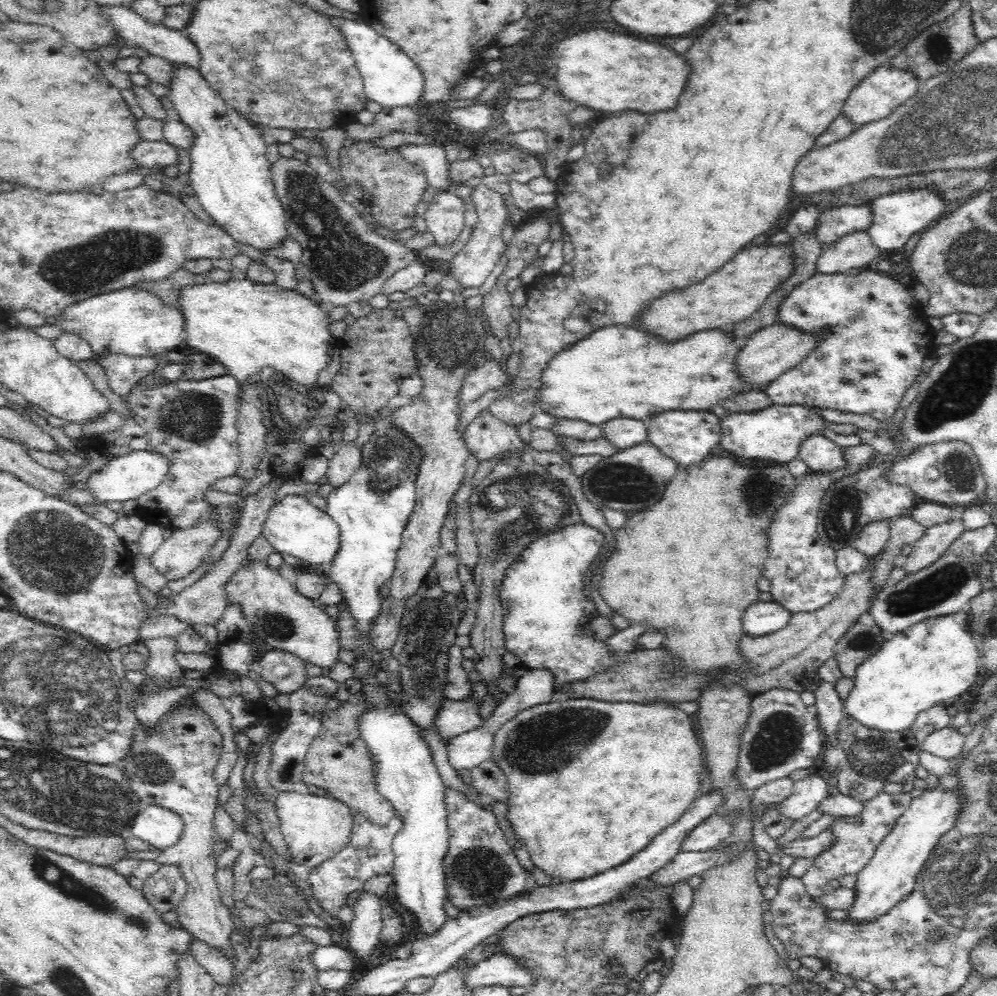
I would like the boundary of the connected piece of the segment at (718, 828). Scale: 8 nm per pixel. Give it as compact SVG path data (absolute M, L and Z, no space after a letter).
M714 814L697 824L677 846L677 854L682 852L704 852L718 844L719 840L726 838L733 828L729 818Z

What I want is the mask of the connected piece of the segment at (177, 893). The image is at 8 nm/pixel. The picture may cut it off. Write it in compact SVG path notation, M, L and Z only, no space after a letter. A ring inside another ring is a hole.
M164 864L150 876L143 880L141 894L156 915L162 918L168 912L175 912L182 902L185 893L185 882L179 870L171 864Z

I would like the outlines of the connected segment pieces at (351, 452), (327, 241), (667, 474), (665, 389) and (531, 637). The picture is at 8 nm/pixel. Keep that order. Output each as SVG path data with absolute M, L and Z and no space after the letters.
M344 442L334 456L330 458L327 478L330 485L335 489L342 486L356 473L362 465L362 449L356 442Z
M280 158L271 164L271 175L276 195L284 207L289 236L299 242L302 250L300 264L308 270L308 276L315 290L314 300L324 312L335 306L345 306L355 300L368 301L381 292L384 281L397 270L409 265L418 258L415 251L404 247L402 242L382 237L371 230L366 220L360 216L360 209L355 202L346 198L329 182L320 178L306 162L295 158Z
M648 440L637 446L620 451L610 457L602 457L594 467L580 478L582 495L601 511L604 508L618 510L628 515L644 512L663 498L664 488L674 479L677 465L662 455Z
M608 326L608 328L602 328L602 330L592 331L589 335L581 338L578 342L571 344L569 347L559 350L554 356L550 357L550 360L546 363L545 369L541 372L539 383L541 384L538 390L533 394L535 398L534 409L535 411L541 411L552 419L565 419L565 420L580 420L582 422L588 422L588 424L601 426L606 421L612 418L632 418L634 420L648 420L650 417L654 417L662 411L706 411L719 404L719 400L731 397L736 393L743 393L749 391L751 388L743 386L737 378L735 378L735 372L733 371L733 362L736 353L740 350L741 342L732 340L727 334L727 331L723 329L710 330L710 332L698 332L694 336L688 336L686 340L680 340L676 344L666 344L662 340L654 340L634 328L614 328L614 326Z
M571 497L570 501L572 525L562 529L556 525L546 531L544 536L540 535L530 541L526 550L504 571L503 579L497 586L497 595L503 610L503 635L507 651L518 656L527 670L546 668L554 671L554 688L576 679L585 679L591 672L610 667L614 656L618 655L603 647L604 640L618 630L608 617L600 615L592 600L586 600L586 597L582 596L583 585L580 584L580 578L584 578L590 560L594 560L603 544L604 533L586 523L579 523L581 514L575 503L576 499Z

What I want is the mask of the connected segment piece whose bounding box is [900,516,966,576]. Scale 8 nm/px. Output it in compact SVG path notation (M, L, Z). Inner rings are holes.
M960 516L950 522L927 528L924 532L925 535L918 542L912 544L912 552L900 560L904 566L904 572L906 572L905 576L911 576L934 565L965 529Z

